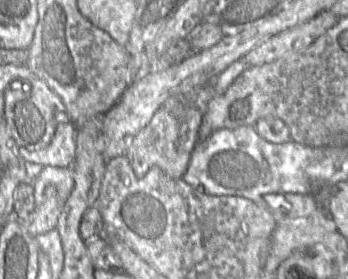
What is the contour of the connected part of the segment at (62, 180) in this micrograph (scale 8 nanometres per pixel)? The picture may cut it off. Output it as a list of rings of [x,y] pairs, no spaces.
[[[43,166],[40,174],[32,181],[35,206],[42,202],[45,188],[53,185],[57,189],[60,204],[64,206],[74,187],[73,171],[70,167]]]

